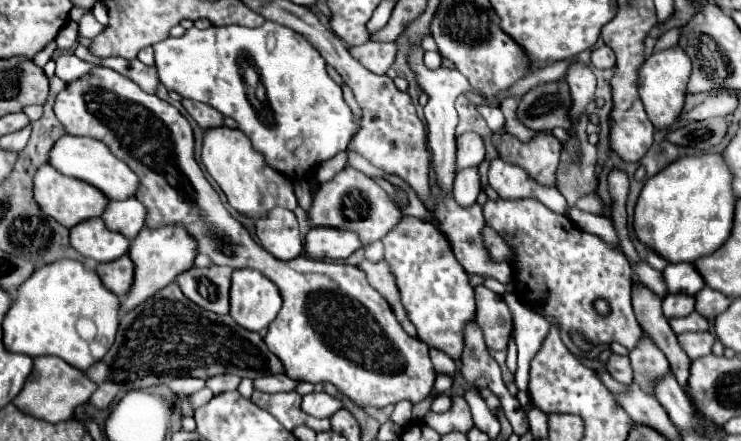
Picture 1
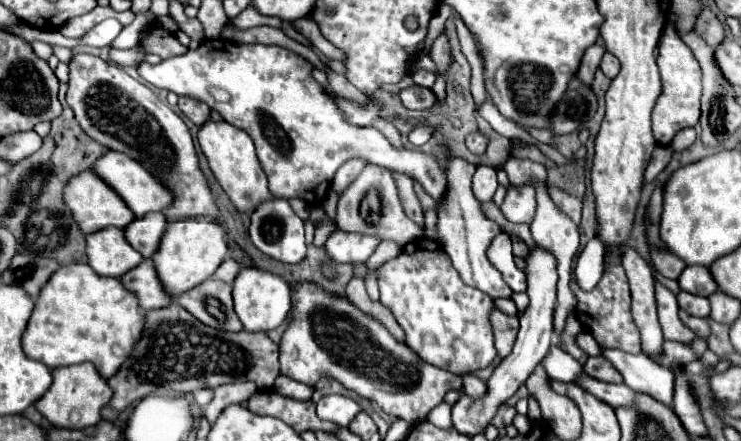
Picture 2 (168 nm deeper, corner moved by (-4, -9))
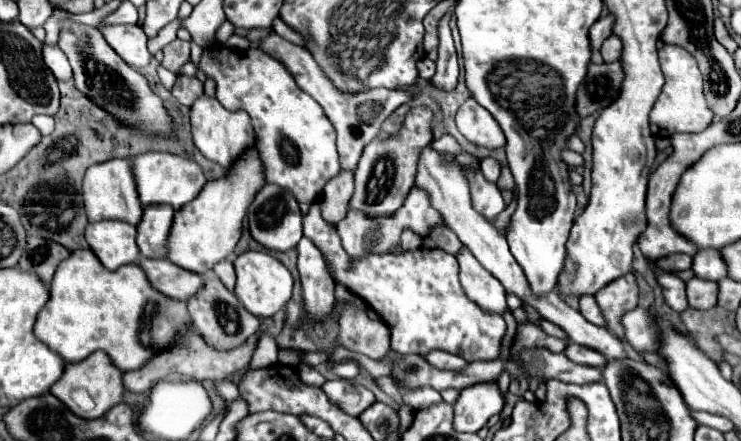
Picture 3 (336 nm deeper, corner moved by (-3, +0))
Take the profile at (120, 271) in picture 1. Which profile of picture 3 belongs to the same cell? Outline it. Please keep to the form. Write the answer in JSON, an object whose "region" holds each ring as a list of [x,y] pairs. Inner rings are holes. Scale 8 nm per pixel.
{"region":[[[140,260],[142,270],[146,272],[150,284],[158,288],[164,296],[176,298],[176,300],[188,300],[204,286],[204,276],[184,270],[170,260]]]}

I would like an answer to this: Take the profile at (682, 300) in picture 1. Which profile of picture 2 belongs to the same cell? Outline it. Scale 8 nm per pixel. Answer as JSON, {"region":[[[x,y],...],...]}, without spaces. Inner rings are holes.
{"region":[[[681,291],[677,295],[679,299],[679,307],[685,309],[689,315],[695,315],[695,317],[709,317],[709,301],[705,297],[699,297],[699,295],[691,295],[691,293],[685,293]]]}

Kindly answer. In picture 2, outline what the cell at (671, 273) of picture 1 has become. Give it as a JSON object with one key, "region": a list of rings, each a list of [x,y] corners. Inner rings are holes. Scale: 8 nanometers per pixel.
{"region":[[[685,267],[685,271],[679,275],[679,287],[681,291],[693,293],[693,295],[703,295],[709,297],[711,293],[717,291],[717,283],[713,281],[711,273],[707,267]]]}

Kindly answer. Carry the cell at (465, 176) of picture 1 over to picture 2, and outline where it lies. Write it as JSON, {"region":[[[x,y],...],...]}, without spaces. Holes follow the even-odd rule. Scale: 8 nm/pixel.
{"region":[[[477,165],[477,171],[473,175],[473,195],[479,203],[491,201],[497,189],[497,173],[491,165]]]}

